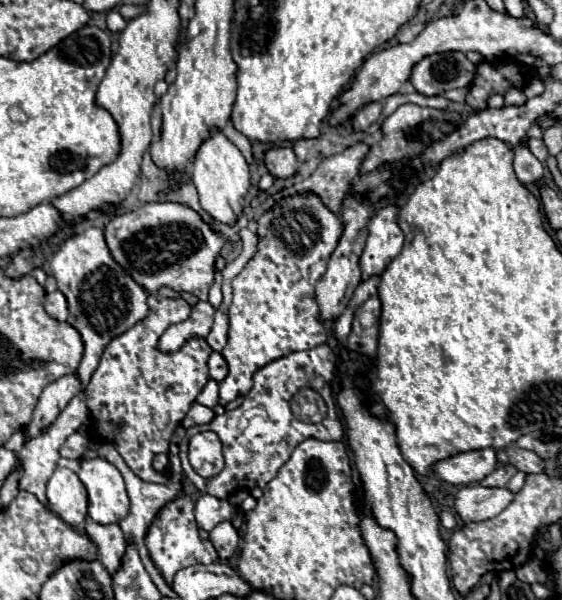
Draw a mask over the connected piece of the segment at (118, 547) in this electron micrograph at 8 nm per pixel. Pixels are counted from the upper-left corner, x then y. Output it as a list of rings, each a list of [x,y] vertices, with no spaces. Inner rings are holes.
[[[87,519],[83,525],[89,539],[99,549],[99,559],[105,569],[115,575],[121,569],[121,559],[125,555],[125,537],[119,525],[99,525],[93,519]]]

